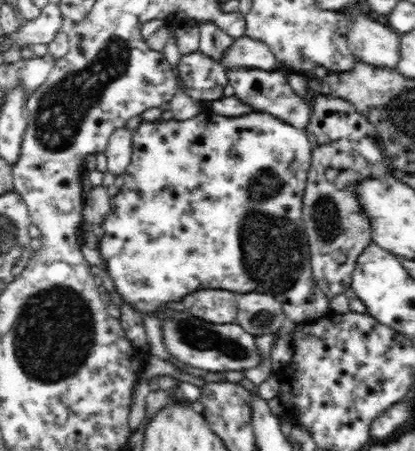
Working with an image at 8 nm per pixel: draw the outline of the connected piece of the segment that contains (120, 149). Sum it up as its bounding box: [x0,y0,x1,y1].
[104,129,133,177]

